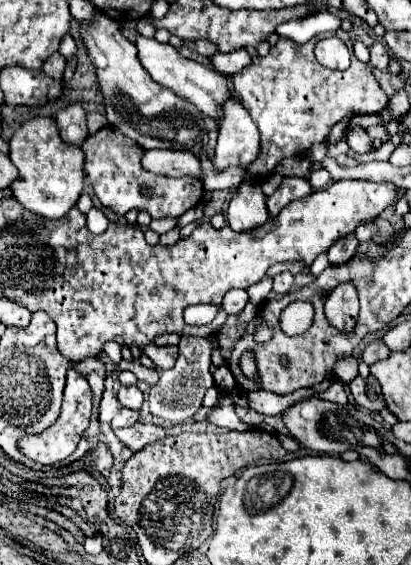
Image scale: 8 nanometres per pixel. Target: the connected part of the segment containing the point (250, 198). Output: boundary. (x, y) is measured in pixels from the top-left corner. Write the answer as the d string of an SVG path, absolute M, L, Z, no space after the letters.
M244 182L228 206L228 226L234 232L250 232L268 220L266 196L258 182Z

